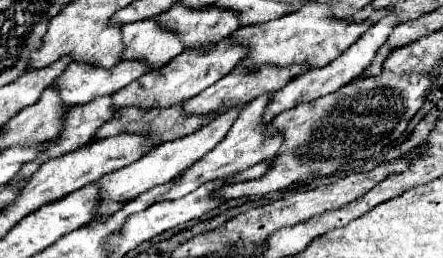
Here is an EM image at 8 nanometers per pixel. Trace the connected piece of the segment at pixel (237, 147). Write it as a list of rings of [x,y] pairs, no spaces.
[[[264,95],[264,97],[258,97],[256,101],[250,101],[238,115],[238,119],[234,121],[234,125],[230,127],[230,131],[226,133],[226,137],[222,139],[222,143],[218,143],[206,157],[202,157],[200,161],[196,161],[190,169],[186,169],[182,173],[182,177],[178,177],[178,181],[172,185],[172,189],[168,189],[156,203],[160,201],[172,201],[172,199],[180,199],[188,193],[192,193],[194,189],[198,189],[200,185],[208,183],[208,181],[214,181],[214,179],[224,179],[224,177],[230,177],[242,169],[248,169],[250,165],[256,165],[258,161],[268,161],[272,159],[278,149],[280,149],[280,143],[282,143],[282,137],[278,135],[264,135],[266,131],[266,125],[262,125],[262,113],[266,109],[266,103],[268,103],[270,95]]]

